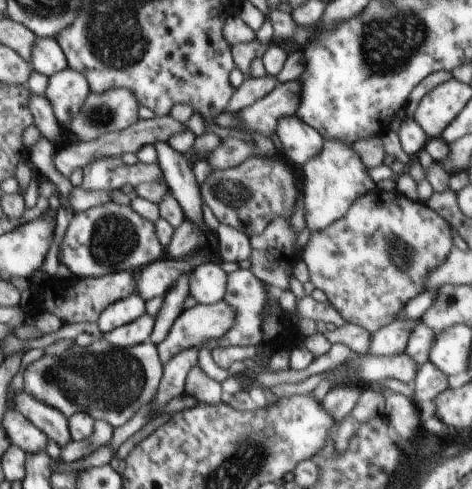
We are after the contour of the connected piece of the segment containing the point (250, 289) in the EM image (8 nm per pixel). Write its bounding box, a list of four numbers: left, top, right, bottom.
[217,269,267,347]

